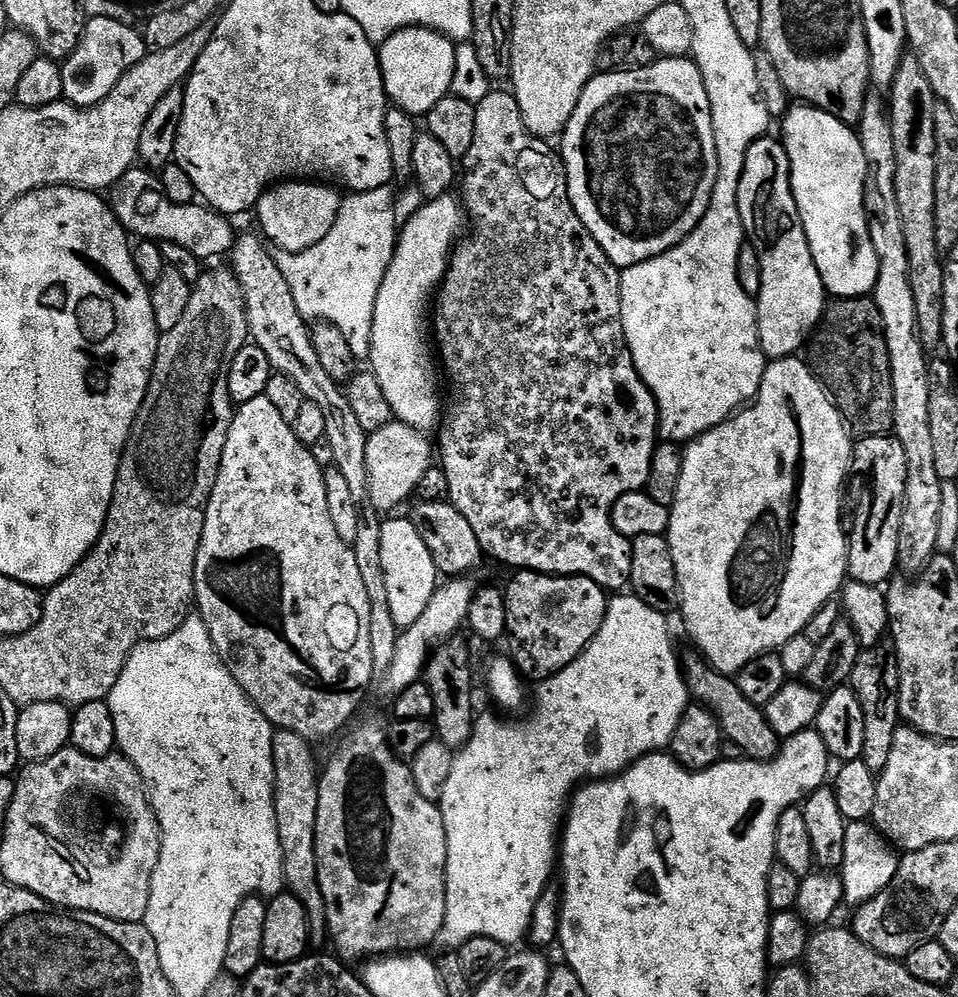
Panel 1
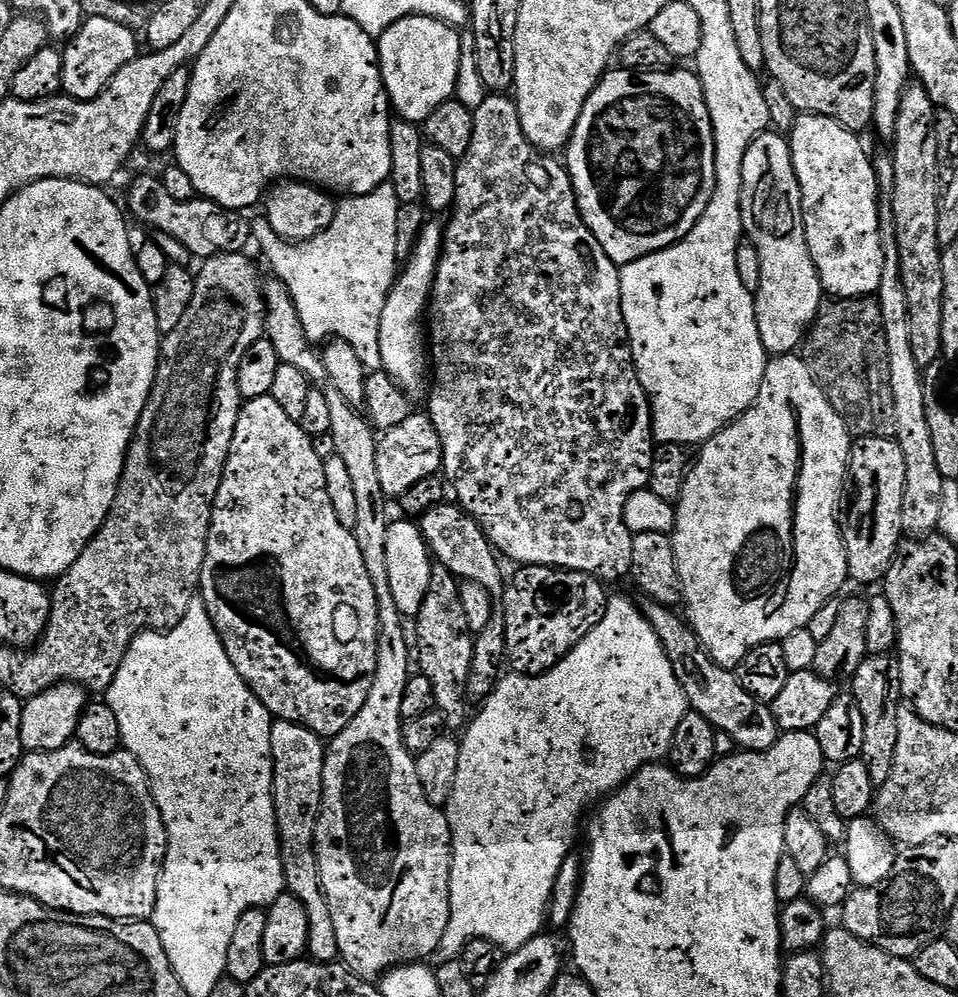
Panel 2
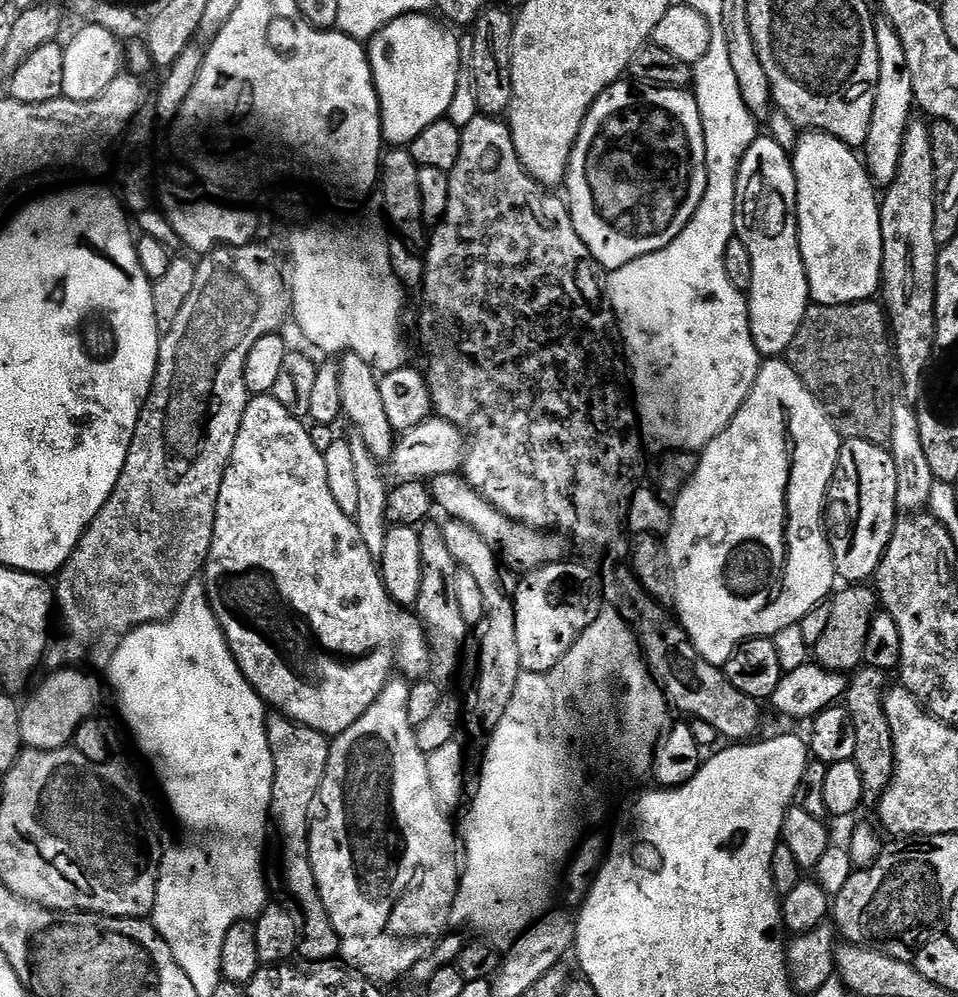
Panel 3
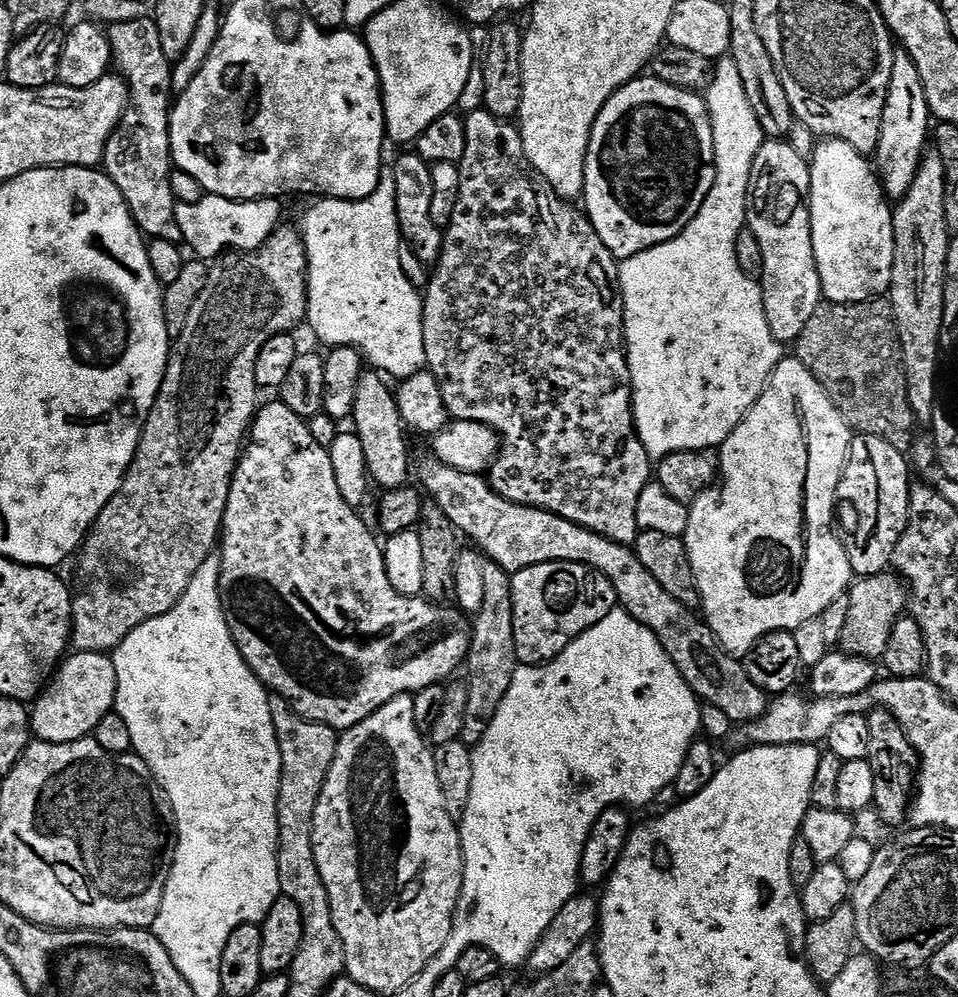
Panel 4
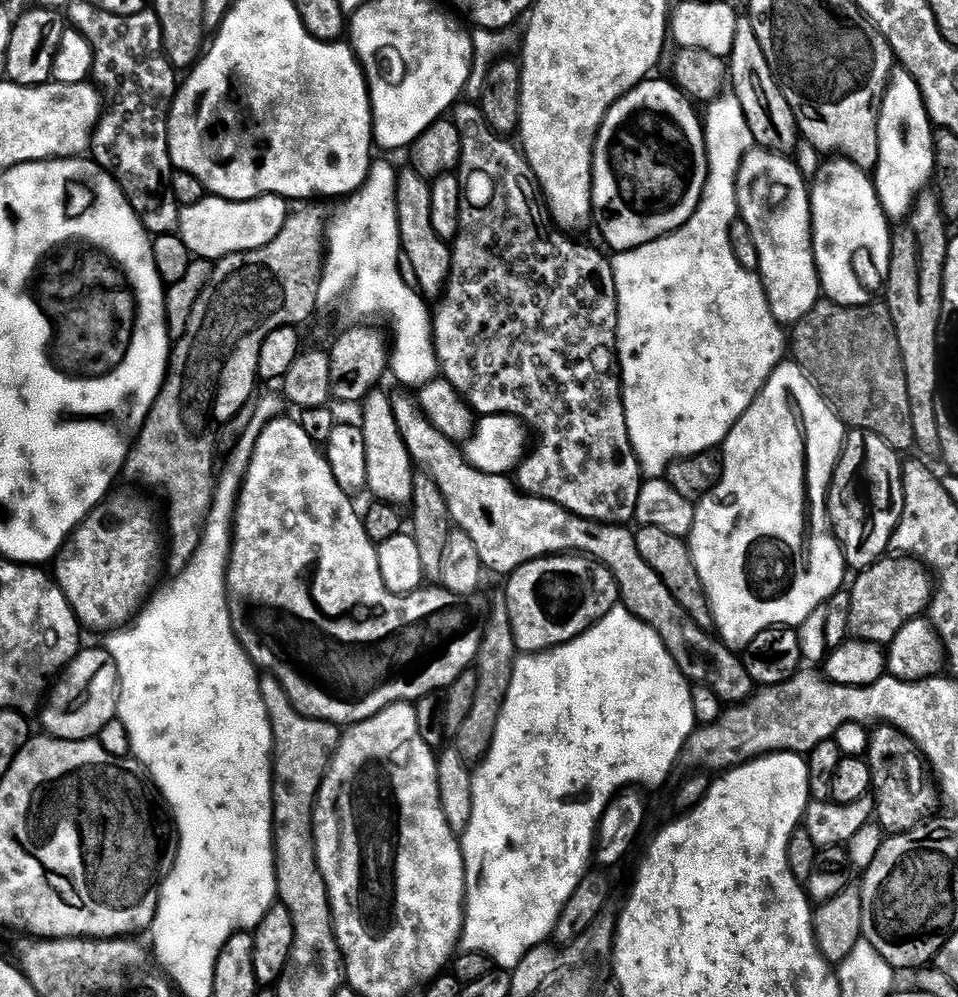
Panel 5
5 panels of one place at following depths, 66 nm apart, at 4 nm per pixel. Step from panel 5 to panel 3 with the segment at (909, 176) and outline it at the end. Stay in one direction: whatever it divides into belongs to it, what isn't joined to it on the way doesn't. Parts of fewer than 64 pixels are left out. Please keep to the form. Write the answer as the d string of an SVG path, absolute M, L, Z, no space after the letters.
M884 18L877 23L876 37L880 47L880 77L878 78L878 90L876 91L876 106L874 118L871 122L870 134L866 145L866 163L872 174L873 181L880 186L890 186L896 180L900 159L904 150L904 135L908 132L908 125L914 119L912 108L916 104L916 90L914 88L914 74L910 68L910 62L906 58L906 46L902 46L902 38L891 20Z

